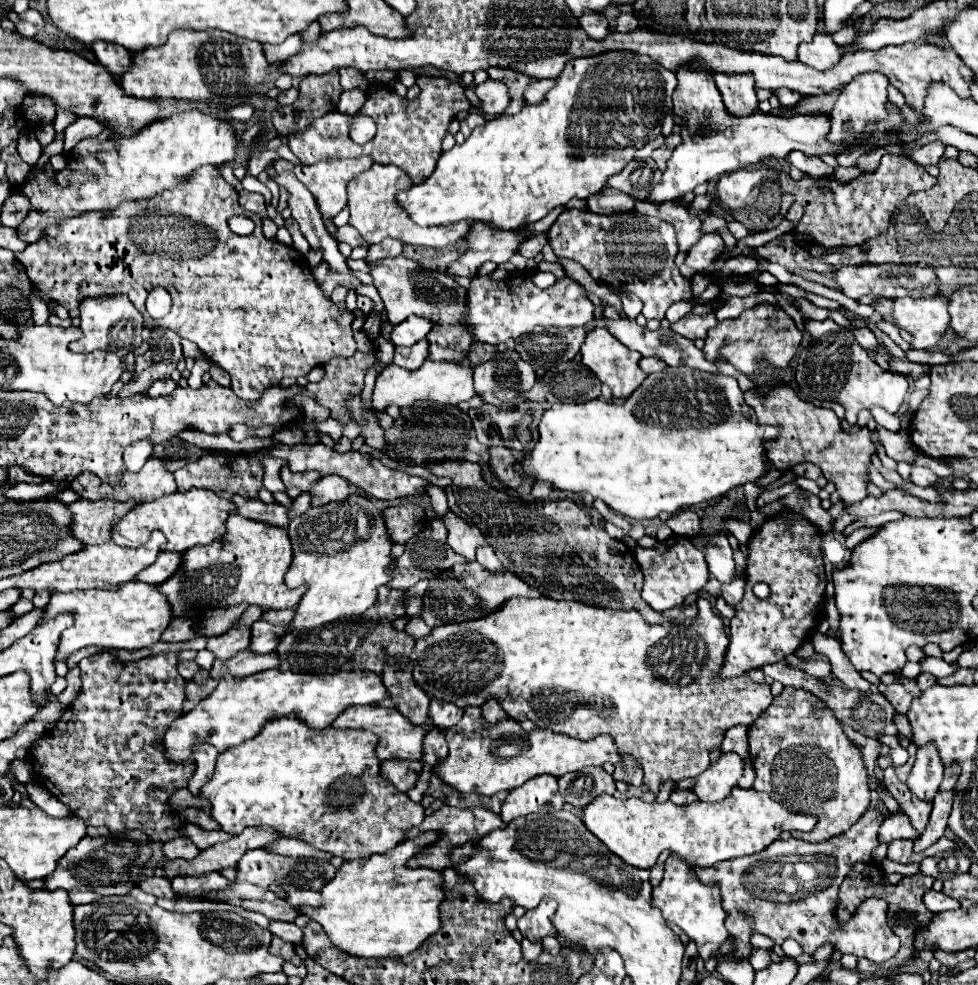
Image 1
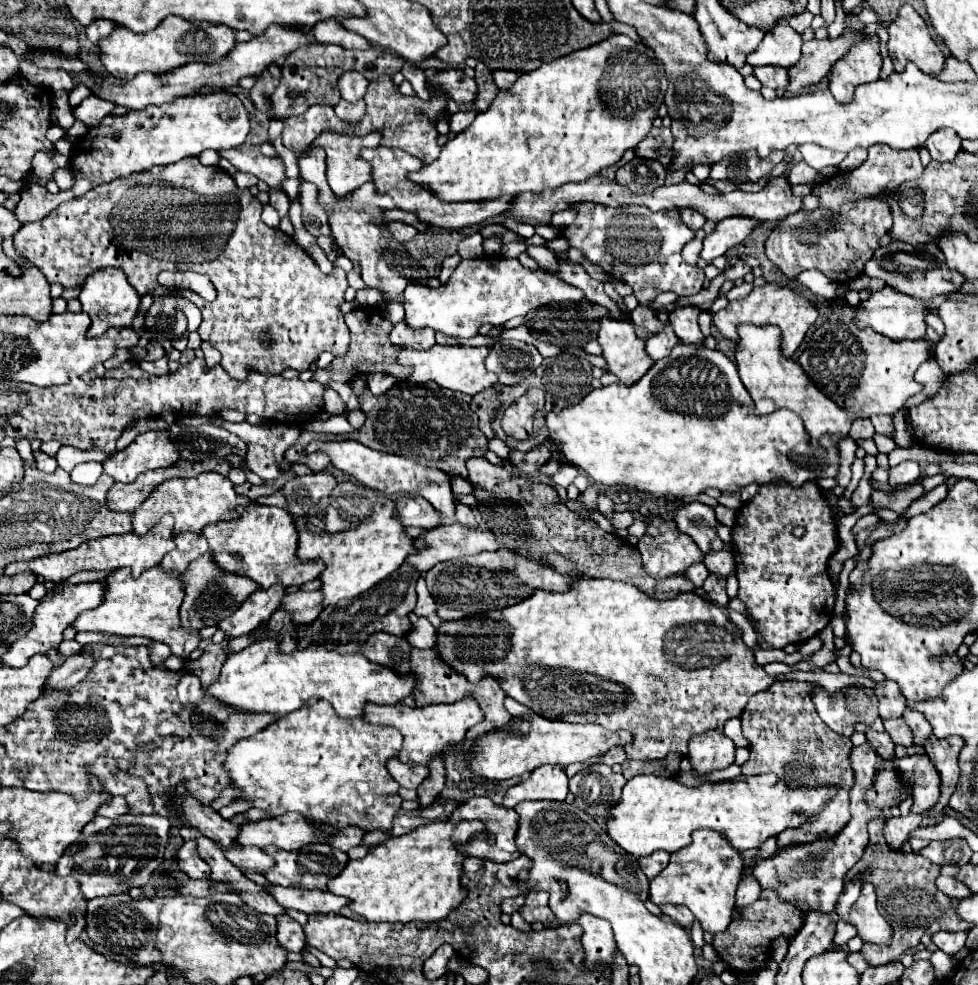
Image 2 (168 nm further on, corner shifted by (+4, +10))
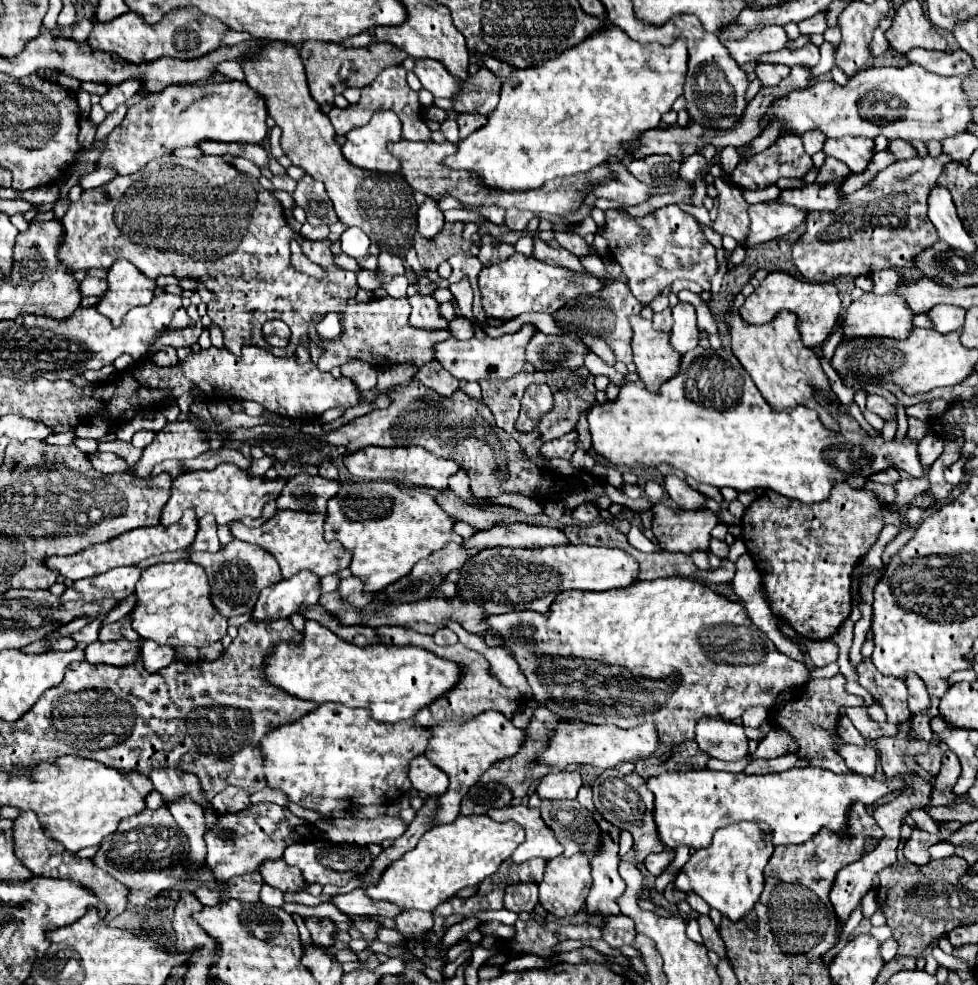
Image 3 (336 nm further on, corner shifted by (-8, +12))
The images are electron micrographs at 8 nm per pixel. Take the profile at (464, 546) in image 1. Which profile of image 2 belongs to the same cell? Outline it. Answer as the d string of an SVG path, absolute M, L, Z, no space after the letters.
M344 440L344 442L310 442L306 452L312 454L314 450L318 452L326 452L334 464L334 468L354 476L360 484L378 490L382 494L388 494L390 498L398 498L402 496L422 496L426 498L444 518L454 516L454 498L452 498L452 488L450 488L450 478L446 472L442 472L440 468L426 468L420 466L404 456L396 456L396 454L384 454L384 452L376 452L366 448L364 444L356 442L356 440Z

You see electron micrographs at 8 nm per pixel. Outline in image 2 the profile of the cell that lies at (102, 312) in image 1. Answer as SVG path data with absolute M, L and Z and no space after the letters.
M104 268L104 270L92 272L86 278L78 298L82 302L82 310L88 312L92 318L92 326L88 330L88 336L100 336L110 326L130 326L134 316L136 316L136 310L140 306L142 296L130 286L126 274L120 268Z

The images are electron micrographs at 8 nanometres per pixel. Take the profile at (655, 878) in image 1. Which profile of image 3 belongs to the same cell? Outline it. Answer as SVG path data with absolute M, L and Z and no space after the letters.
M662 850L658 854L648 854L644 864L646 864L646 870L652 874L652 876L658 876L662 874L674 860L674 852L672 850Z

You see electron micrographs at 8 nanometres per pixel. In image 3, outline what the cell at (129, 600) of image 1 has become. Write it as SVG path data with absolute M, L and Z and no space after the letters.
M192 560L160 562L148 566L136 584L136 604L130 612L134 630L148 640L170 646L208 646L226 636L226 618L210 602L206 572Z

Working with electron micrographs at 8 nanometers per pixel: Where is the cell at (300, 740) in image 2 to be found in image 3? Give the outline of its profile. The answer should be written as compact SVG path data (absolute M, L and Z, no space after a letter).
M336 702L320 704L300 720L274 728L272 732L268 732L268 736L264 736L264 740L260 740L266 786L284 792L288 802L300 804L322 816L332 816L332 812L340 808L342 800L352 800L354 808L382 806L390 802L392 794L394 798L398 798L400 794L410 790L412 784L408 780L408 764L414 756L426 750L426 740L430 738L428 734L430 732L414 720L384 724L372 720L364 708L348 708Z

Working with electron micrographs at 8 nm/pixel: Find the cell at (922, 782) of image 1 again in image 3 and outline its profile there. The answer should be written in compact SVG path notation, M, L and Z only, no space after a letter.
M908 674L906 686L908 686L908 692L910 692L910 698L908 698L910 712L912 714L928 712L930 710L930 696L928 696L928 690L924 688L924 682L916 674L914 676Z

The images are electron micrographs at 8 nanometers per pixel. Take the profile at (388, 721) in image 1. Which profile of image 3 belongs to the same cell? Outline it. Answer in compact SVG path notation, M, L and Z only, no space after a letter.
M494 710L482 712L478 716L472 716L472 720L464 720L464 724L452 724L452 720L444 720L444 724L430 726L428 732L432 734L428 740L428 748L424 756L438 768L442 768L448 778L450 786L444 796L440 796L440 810L434 818L434 824L448 824L458 816L460 800L468 792L470 786L476 784L476 780L496 762L502 758L508 758L518 752L524 732L512 726L512 722Z

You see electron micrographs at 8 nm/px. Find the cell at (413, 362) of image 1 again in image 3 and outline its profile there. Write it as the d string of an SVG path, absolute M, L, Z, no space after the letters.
M420 294L412 296L410 304L412 304L410 324L414 328L428 330L428 332L438 332L438 330L448 328L448 322L438 314L438 310L436 310L438 302L432 296L420 296Z

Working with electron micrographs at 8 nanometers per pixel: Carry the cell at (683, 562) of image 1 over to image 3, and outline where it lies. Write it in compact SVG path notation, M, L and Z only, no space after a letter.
M664 498L660 502L656 502L652 508L652 532L658 540L658 546L662 550L668 552L682 552L682 554L692 554L696 550L706 552L708 544L710 544L710 530L718 524L716 516L712 514L712 510L694 510L694 512L684 512L682 508L678 508L676 502L672 502L670 498Z

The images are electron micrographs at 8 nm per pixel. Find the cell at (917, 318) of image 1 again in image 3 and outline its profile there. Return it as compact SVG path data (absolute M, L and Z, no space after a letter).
M874 292L864 294L860 300L852 302L850 308L846 310L844 318L842 318L842 326L844 326L844 338L856 338L856 336L884 336L884 338L894 338L894 340L904 340L904 336L908 336L908 332L914 328L912 326L912 318L914 312L910 310L908 302L896 294L884 294L878 296Z

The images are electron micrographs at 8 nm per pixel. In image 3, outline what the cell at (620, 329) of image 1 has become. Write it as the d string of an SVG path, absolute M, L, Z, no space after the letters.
M534 240L534 258L544 262L544 264L560 264L560 268L572 268L574 272L586 272L584 266L580 264L580 258L574 256L570 250L562 248L556 240L552 242L542 242Z

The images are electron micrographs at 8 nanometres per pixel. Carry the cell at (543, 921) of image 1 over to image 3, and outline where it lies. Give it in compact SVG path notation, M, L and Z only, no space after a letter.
M582 854L548 862L544 880L540 886L540 904L554 918L570 918L582 906L592 886L590 862Z

